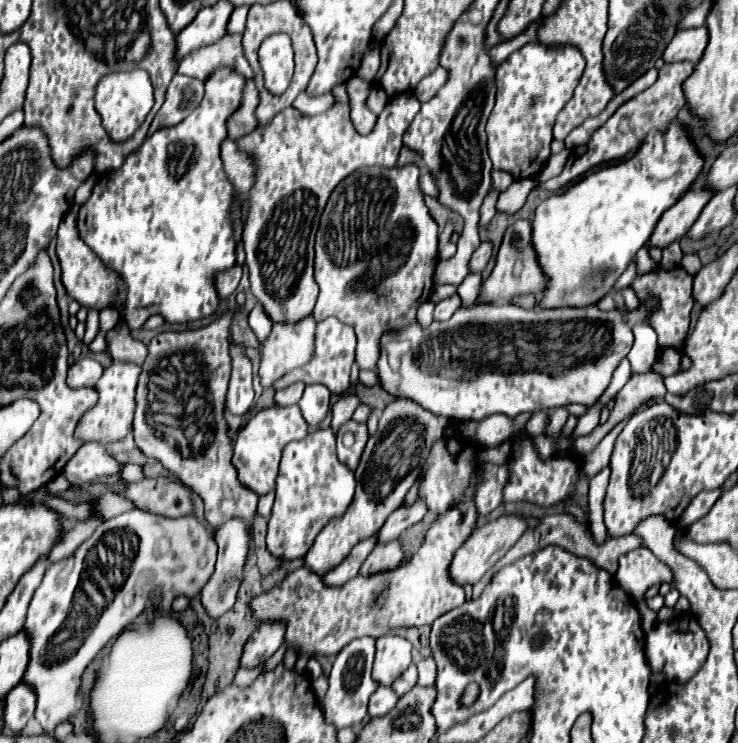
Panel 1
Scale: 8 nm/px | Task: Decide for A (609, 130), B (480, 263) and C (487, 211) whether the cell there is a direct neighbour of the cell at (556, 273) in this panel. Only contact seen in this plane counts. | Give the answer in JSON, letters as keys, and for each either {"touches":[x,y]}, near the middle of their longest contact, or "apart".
{"A":{"touches":[652,131]},"B":"apart","C":"apart"}

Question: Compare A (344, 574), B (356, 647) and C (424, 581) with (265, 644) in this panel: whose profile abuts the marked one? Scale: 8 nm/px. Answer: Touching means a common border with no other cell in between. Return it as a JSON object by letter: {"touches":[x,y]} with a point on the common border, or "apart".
{"A":"apart","B":"apart","C":{"touches":[278,620]}}

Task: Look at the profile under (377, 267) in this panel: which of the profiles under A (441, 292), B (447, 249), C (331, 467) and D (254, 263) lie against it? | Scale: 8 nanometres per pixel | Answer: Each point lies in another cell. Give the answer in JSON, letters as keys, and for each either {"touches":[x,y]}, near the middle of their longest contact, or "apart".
{"A":{"touches":[430,293]},"B":{"touches":[437,245]},"C":"apart","D":{"touches":[319,220]}}

